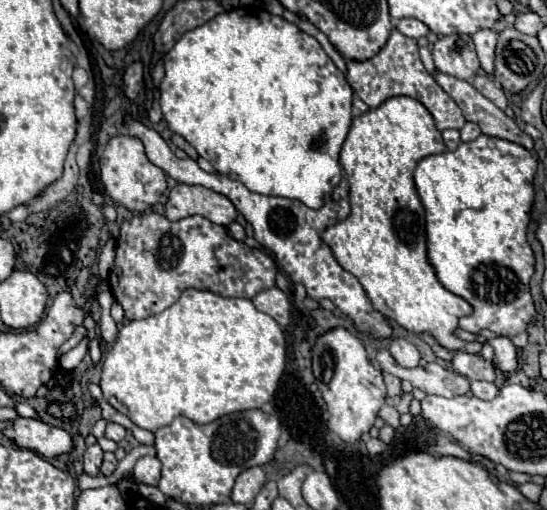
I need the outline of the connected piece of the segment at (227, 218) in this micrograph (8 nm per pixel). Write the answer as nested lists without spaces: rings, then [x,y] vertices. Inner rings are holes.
[[[177,184],[169,192],[169,200],[165,204],[165,216],[169,220],[181,220],[181,218],[187,218],[193,214],[205,216],[207,220],[211,220],[215,224],[229,226],[235,220],[237,210],[229,198],[225,198],[223,194],[217,194],[205,186]]]

